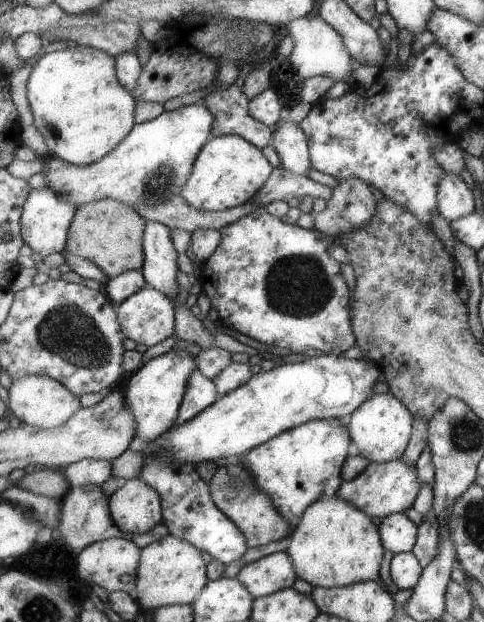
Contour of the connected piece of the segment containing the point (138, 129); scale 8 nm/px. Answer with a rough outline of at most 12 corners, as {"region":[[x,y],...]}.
{"region":[[204,100],[136,124],[40,179],[77,206],[182,196],[214,118]]}

